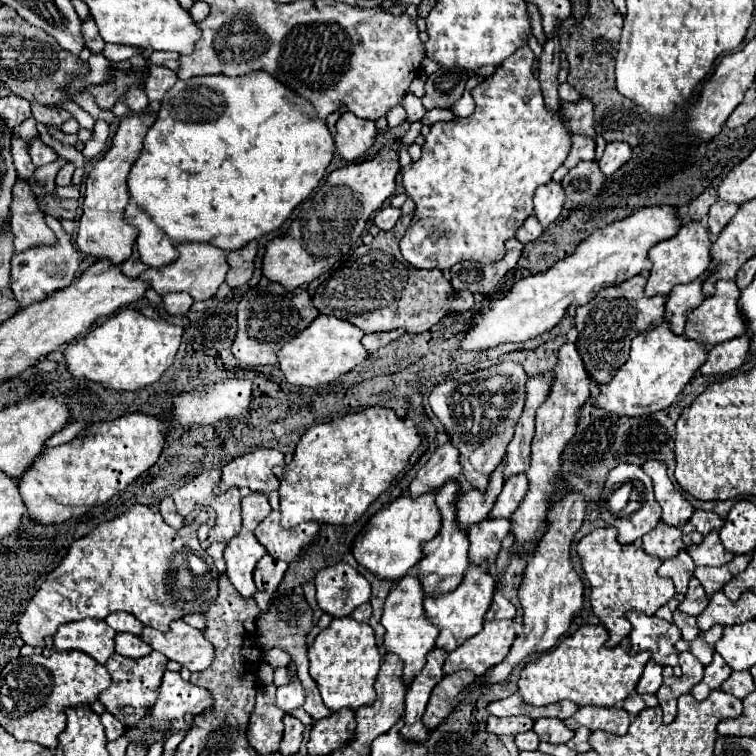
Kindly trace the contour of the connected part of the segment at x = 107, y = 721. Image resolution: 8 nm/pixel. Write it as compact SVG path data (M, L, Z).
M104 711L100 715L100 719L102 719L102 725L106 727L106 739L108 741L114 741L114 739L118 739L124 733L124 725L110 711Z

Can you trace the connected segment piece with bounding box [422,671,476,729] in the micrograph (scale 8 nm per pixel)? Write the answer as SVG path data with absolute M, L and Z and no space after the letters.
M456 671L452 675L444 675L442 681L434 687L430 701L426 705L424 711L424 725L428 729L436 729L440 723L444 723L444 719L454 711L454 701L458 697L458 693L470 685L476 679L474 673L468 671Z

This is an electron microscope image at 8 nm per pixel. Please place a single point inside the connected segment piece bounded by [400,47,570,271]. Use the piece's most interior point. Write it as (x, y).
(473, 186)

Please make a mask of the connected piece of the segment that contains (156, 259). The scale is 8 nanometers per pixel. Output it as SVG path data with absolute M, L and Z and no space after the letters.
M128 203L124 211L124 221L138 229L136 247L142 263L146 263L148 267L162 267L176 261L178 253L168 235L152 225L152 219L138 205Z

